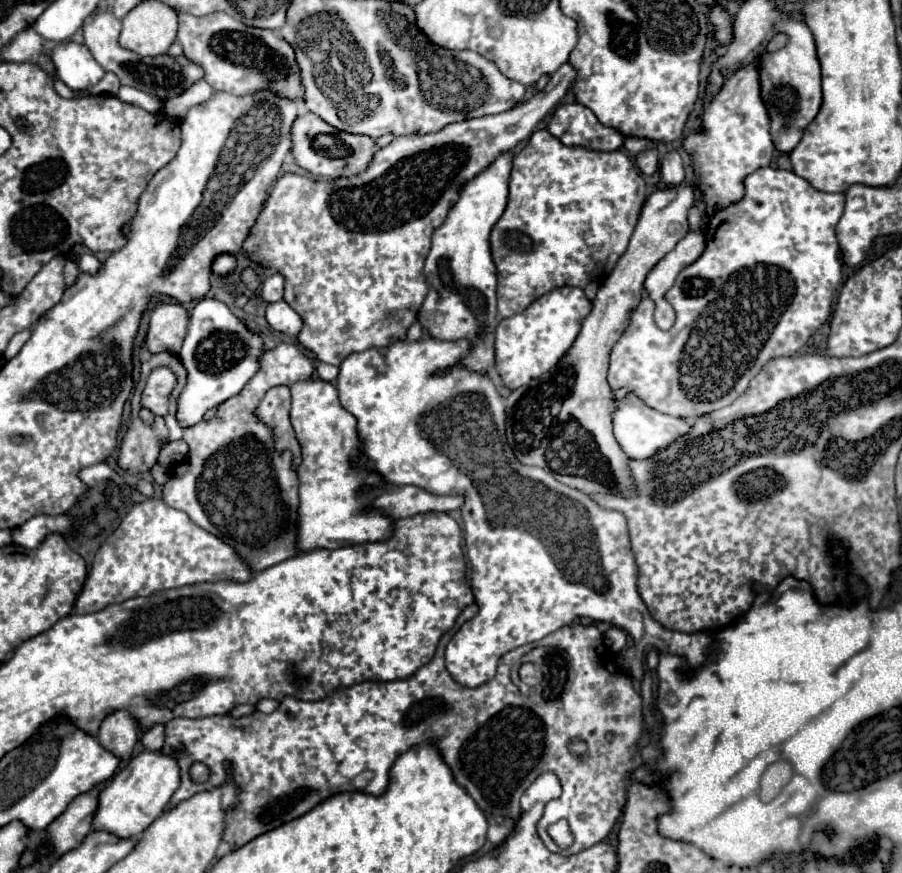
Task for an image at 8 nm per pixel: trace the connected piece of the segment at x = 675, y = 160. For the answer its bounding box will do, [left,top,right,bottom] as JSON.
[660,152,684,186]

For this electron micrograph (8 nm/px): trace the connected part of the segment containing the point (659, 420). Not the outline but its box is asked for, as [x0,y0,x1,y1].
[612,396,692,460]

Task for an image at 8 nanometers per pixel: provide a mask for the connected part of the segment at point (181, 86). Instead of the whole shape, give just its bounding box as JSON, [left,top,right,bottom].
[84,12,204,102]

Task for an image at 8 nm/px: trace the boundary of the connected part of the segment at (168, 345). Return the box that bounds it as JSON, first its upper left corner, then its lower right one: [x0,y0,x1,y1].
[148,302,188,354]

